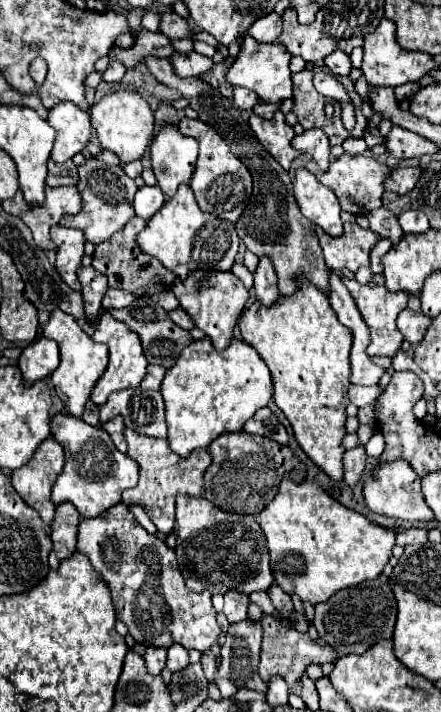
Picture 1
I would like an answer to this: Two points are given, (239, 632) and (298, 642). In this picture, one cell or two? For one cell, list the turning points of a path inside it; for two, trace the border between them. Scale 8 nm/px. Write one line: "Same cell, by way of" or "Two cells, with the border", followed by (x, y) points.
Two cells, with the border (261, 621), (264, 634), (263, 641), (261, 644), (258, 673), (260, 674), (262, 681), (264, 681), (264, 683), (267, 684)

